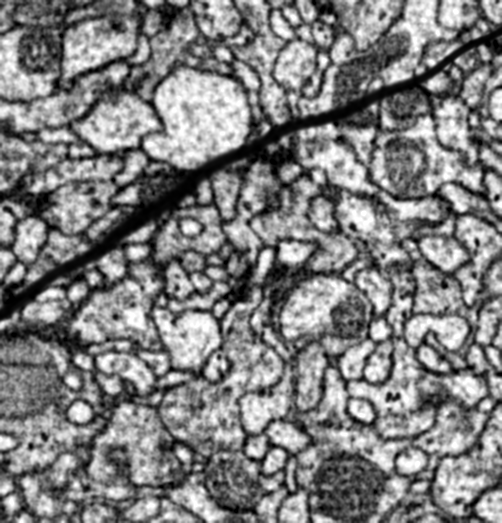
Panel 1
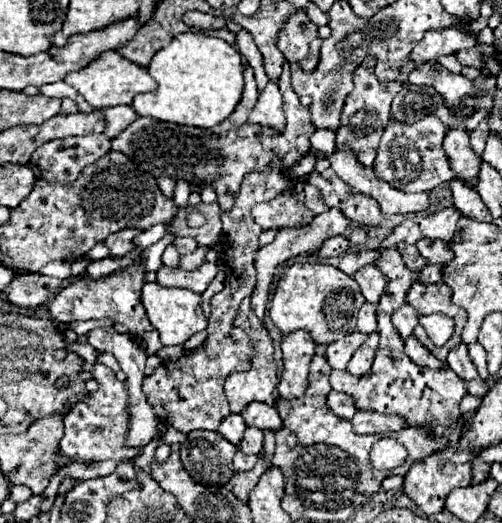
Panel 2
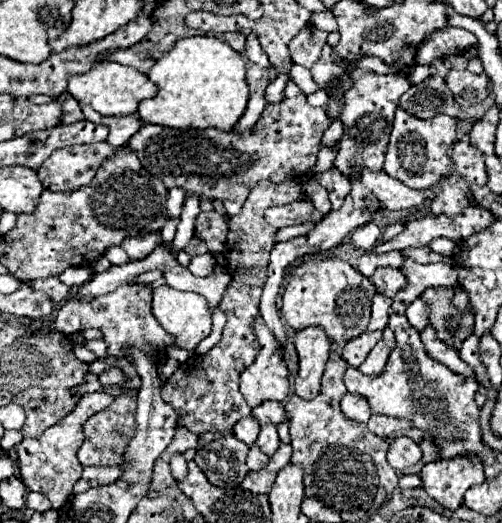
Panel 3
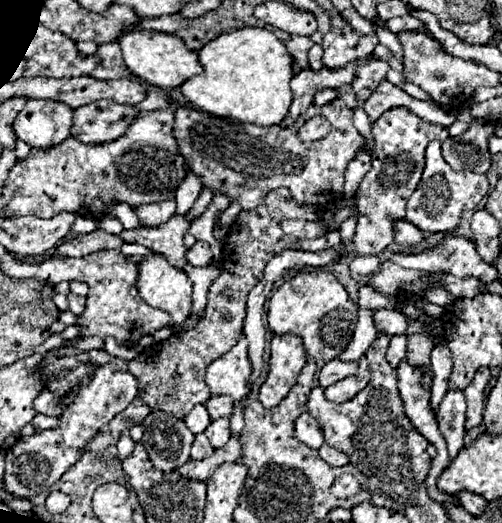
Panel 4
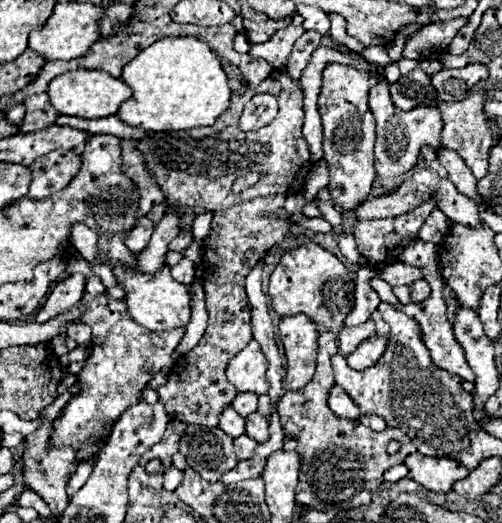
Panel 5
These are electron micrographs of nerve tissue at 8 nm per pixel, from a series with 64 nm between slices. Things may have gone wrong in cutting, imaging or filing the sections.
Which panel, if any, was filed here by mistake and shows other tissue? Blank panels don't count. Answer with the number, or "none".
none

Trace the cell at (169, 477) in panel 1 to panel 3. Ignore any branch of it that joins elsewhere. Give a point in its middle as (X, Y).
(107, 434)

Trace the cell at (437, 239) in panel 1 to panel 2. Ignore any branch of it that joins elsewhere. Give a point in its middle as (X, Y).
(440, 254)

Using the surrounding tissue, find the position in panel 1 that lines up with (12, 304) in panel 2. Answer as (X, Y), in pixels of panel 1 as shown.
(17, 328)

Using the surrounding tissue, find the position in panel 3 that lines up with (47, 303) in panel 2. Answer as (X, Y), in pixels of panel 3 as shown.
(61, 312)

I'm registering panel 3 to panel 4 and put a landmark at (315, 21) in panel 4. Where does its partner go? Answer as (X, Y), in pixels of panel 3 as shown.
(247, 13)

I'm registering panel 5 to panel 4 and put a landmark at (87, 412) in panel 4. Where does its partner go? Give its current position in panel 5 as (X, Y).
(126, 451)

